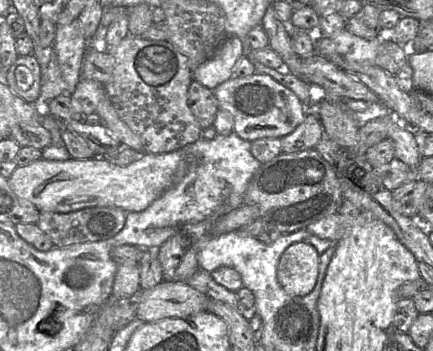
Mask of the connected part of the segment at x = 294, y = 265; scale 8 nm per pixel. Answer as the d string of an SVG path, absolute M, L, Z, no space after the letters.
M295 243L281 255L277 280L289 294L307 295L314 288L319 267L316 248L308 243Z

